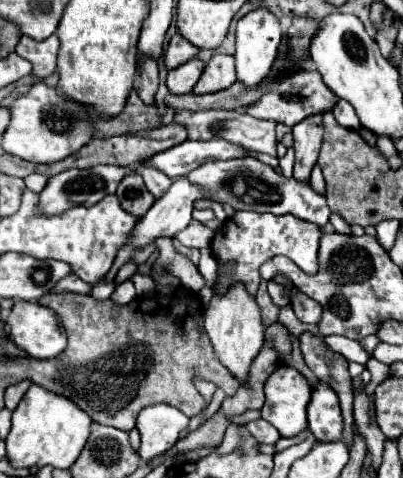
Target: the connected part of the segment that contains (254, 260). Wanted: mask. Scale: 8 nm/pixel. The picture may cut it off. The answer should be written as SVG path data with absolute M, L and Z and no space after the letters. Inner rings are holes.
M235 211L235 215L229 217L211 239L211 251L213 251L213 257L217 259L217 265L233 267L231 273L223 273L223 271L219 273L219 285L215 287L215 291L223 295L233 283L241 283L245 285L247 293L255 297L261 283L259 267L269 257L275 257L275 255L287 255L307 275L315 275L319 269L319 263L317 263L319 239L321 239L321 229L317 225L311 225L309 221L299 221L297 217L291 217L291 215L277 217L271 213Z

